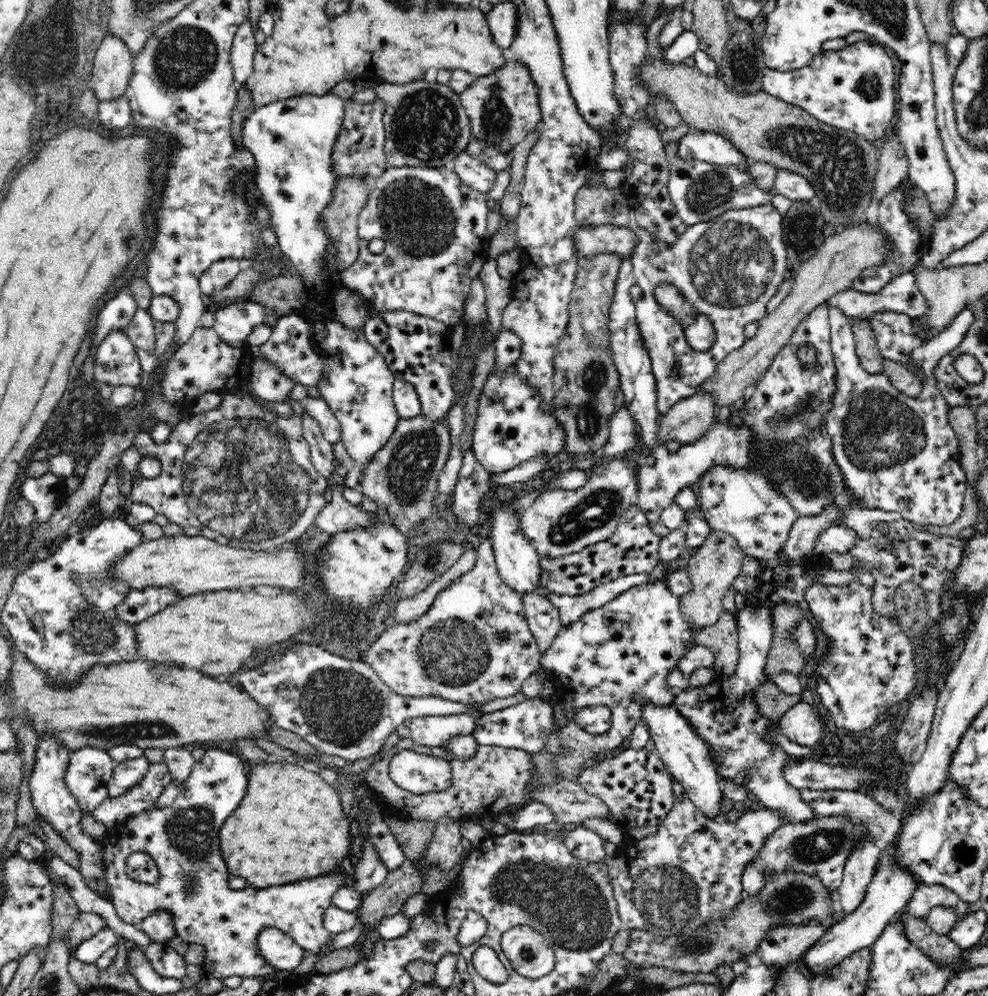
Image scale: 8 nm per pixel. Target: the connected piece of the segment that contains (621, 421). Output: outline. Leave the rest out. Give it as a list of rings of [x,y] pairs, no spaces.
[[[620,406],[619,410],[612,416],[609,428],[609,440],[594,458],[597,460],[602,456],[616,456],[627,453],[640,443],[637,421],[626,408]]]

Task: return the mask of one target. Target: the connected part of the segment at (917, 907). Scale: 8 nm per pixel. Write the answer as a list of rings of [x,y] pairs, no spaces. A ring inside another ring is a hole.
[[[920,886],[916,892],[913,892],[912,899],[907,905],[906,912],[913,918],[922,918],[927,920],[928,914],[932,908],[944,906],[945,908],[955,908],[960,902],[956,894],[946,886],[926,887]]]

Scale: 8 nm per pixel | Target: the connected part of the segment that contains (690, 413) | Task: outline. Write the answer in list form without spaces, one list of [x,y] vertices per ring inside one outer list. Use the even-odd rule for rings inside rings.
[[[704,391],[680,400],[660,416],[657,441],[662,446],[667,446],[670,440],[681,446],[696,443],[715,422],[718,409],[716,399]]]

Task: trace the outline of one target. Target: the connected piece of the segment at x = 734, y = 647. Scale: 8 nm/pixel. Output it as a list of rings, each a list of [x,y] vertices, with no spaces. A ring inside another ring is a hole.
[[[725,610],[716,624],[700,629],[690,643],[692,646],[705,646],[714,653],[714,670],[722,677],[730,676],[736,670],[739,659],[738,642],[737,619]]]

